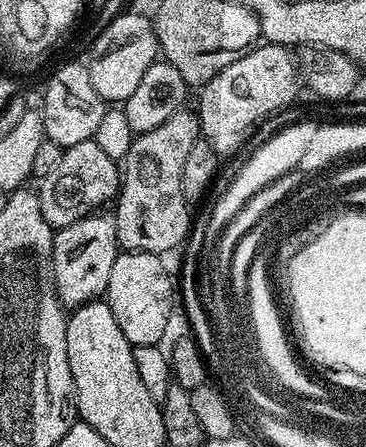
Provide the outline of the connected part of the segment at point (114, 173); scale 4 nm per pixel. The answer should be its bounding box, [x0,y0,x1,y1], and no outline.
[37,139,119,231]

